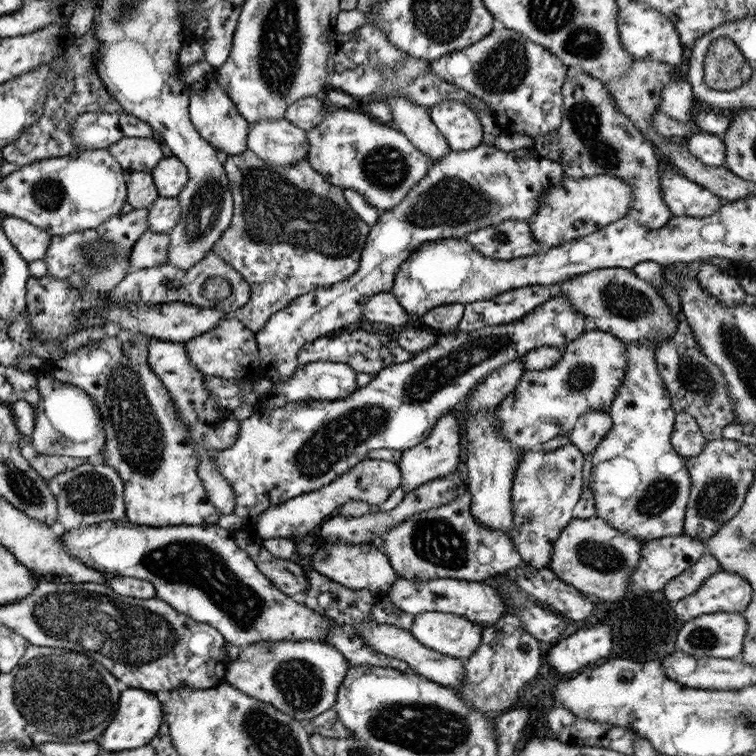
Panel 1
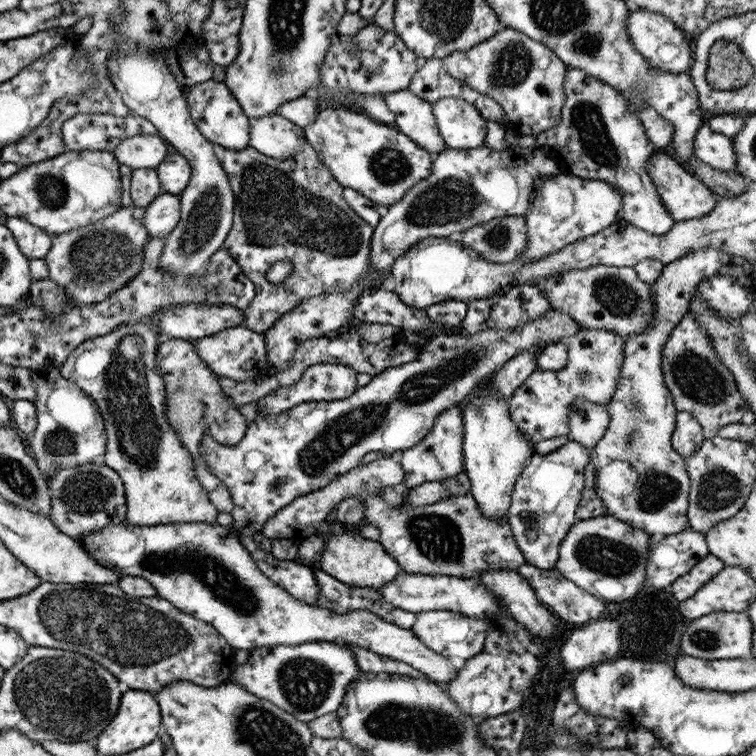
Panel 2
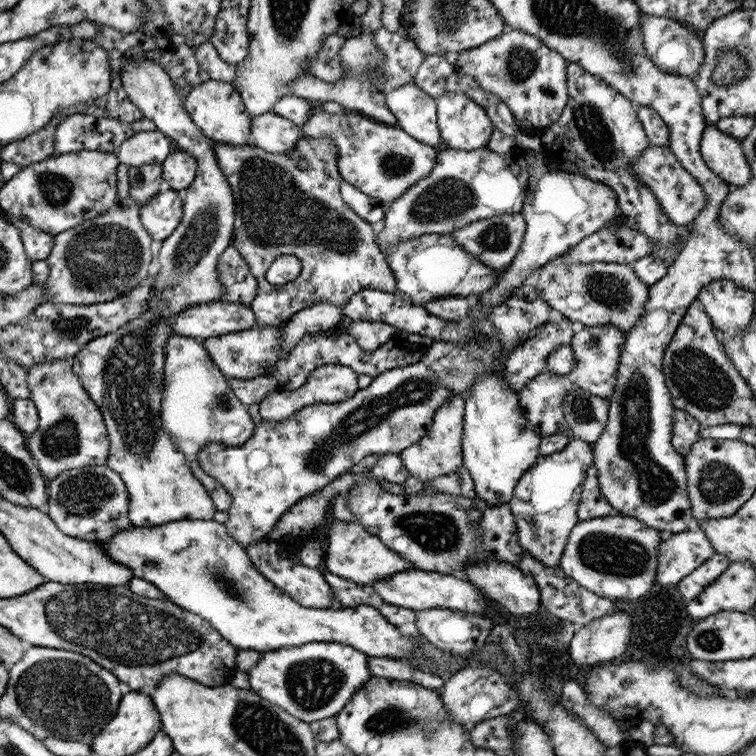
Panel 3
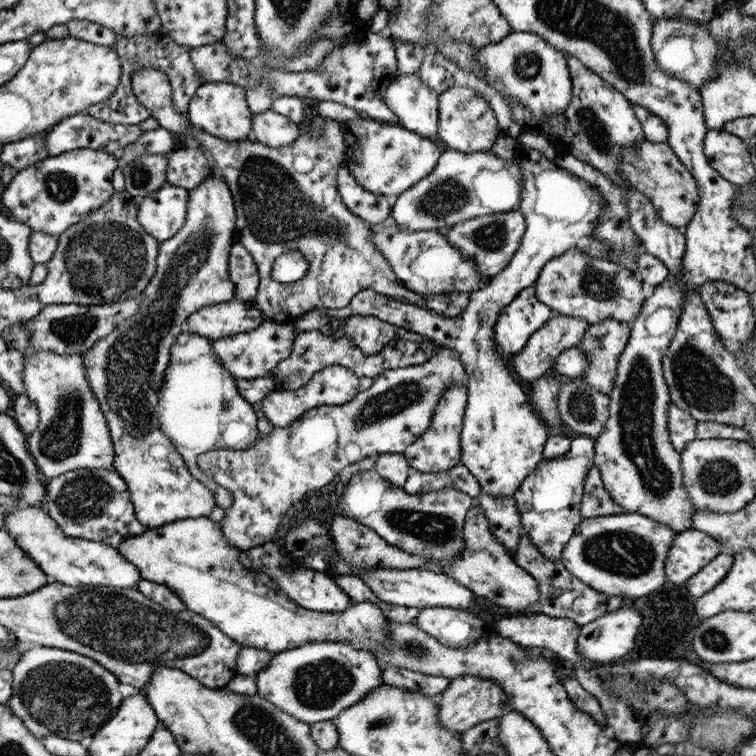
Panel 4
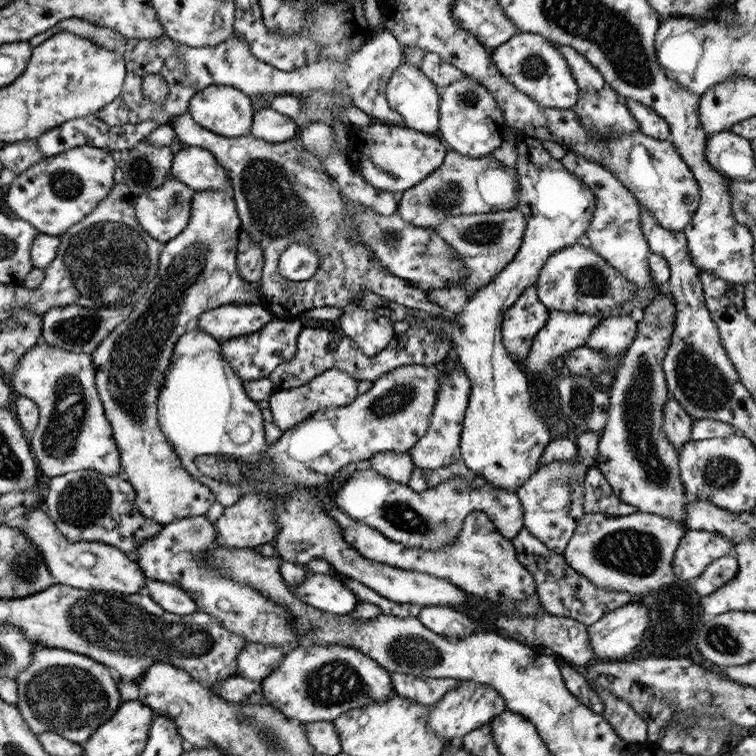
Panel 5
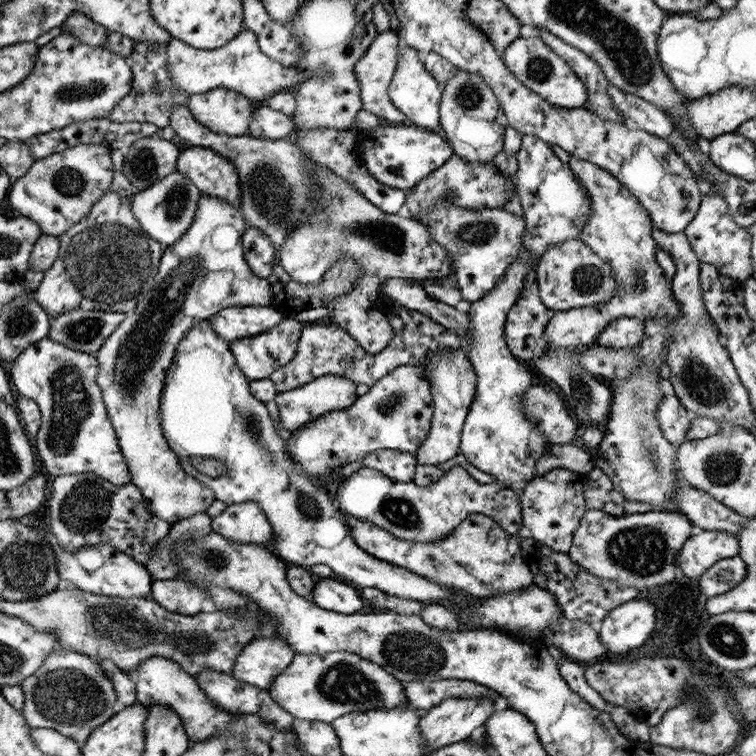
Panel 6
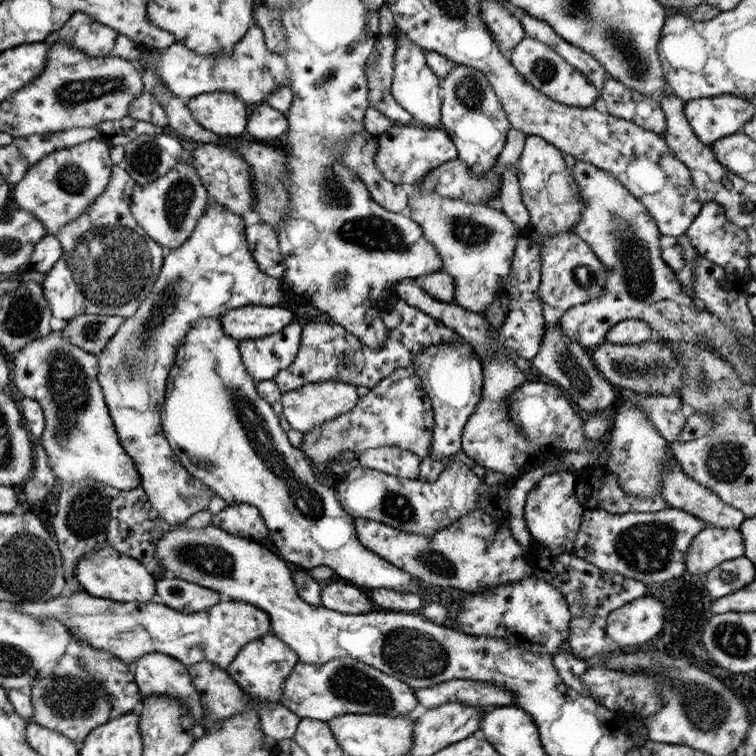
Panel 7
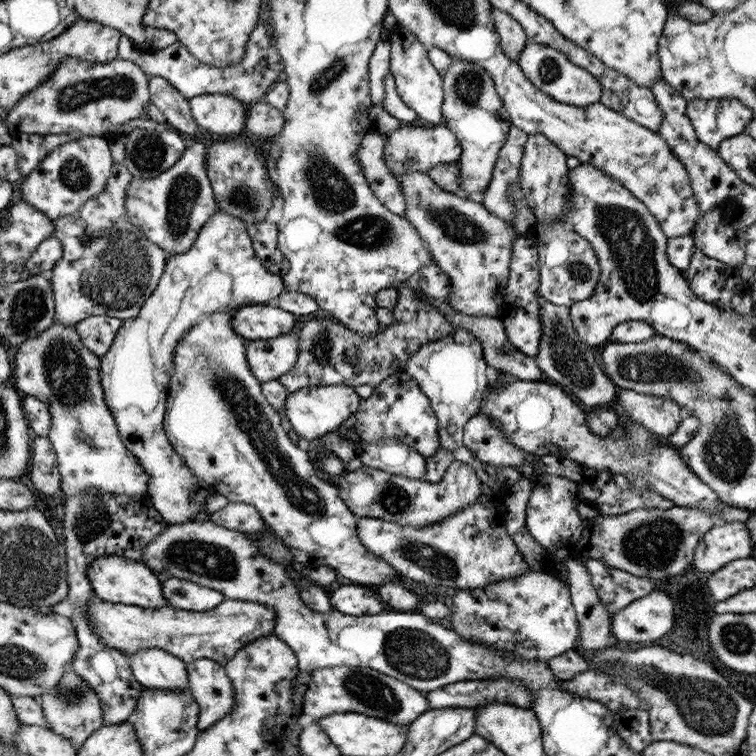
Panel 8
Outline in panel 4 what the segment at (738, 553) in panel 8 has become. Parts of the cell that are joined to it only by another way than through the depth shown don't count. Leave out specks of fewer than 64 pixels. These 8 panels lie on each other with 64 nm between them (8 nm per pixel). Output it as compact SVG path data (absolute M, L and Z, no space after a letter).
M691 528L676 533L663 566L665 580L675 584L684 583L719 553L721 545L707 533Z

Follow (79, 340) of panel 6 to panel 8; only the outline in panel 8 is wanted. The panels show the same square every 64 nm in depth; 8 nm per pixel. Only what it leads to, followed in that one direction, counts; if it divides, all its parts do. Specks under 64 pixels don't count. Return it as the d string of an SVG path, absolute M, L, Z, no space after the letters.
M91 316L75 322L75 331L79 333L81 343L90 352L101 358L111 347L115 333L119 330L122 320L108 316Z

